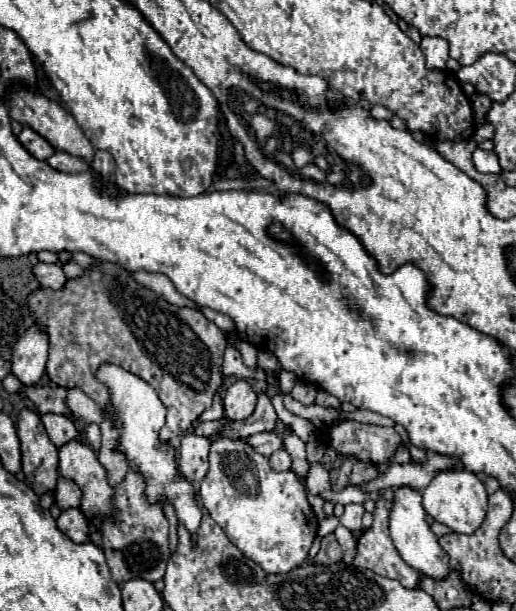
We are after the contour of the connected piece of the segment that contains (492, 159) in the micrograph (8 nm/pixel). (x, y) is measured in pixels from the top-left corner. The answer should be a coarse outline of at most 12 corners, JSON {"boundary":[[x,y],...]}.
{"boundary":[[476,149],[474,167],[480,173],[500,173],[494,151]]}

